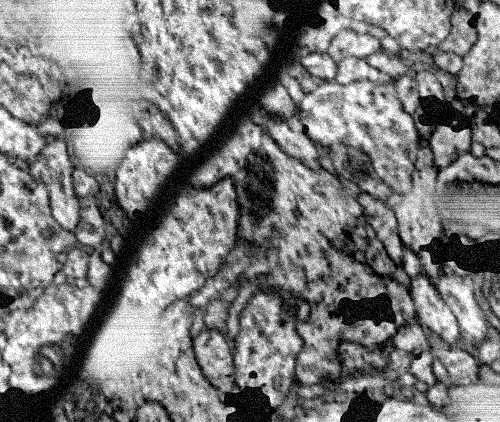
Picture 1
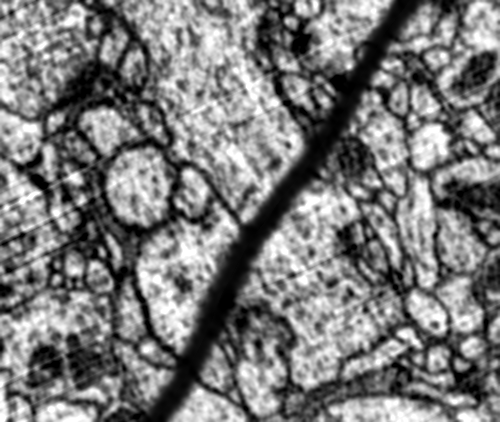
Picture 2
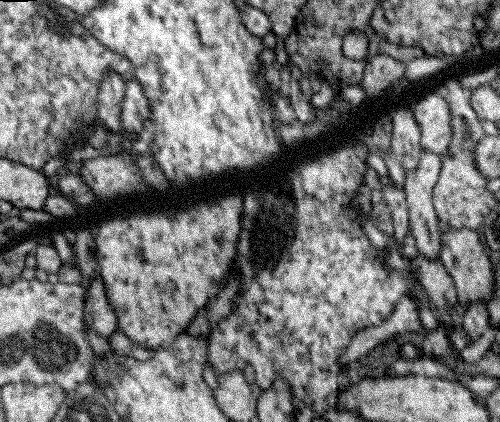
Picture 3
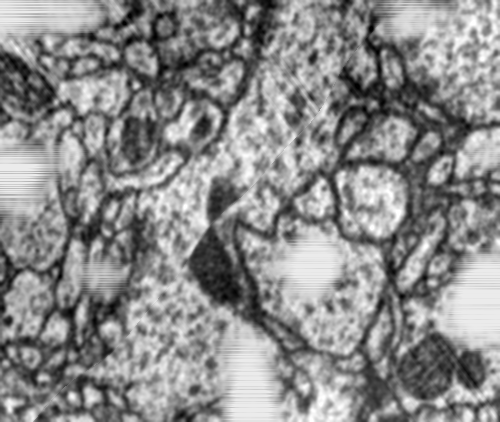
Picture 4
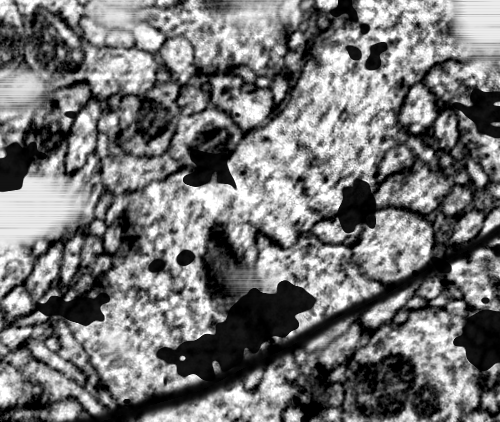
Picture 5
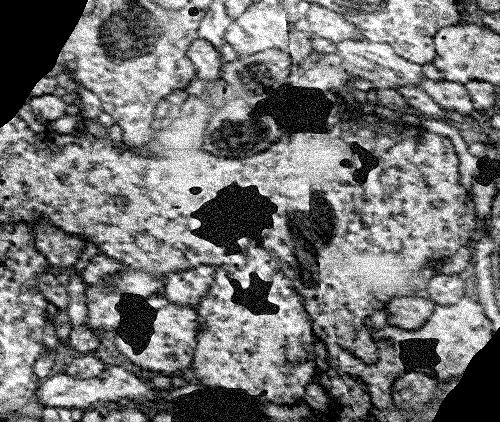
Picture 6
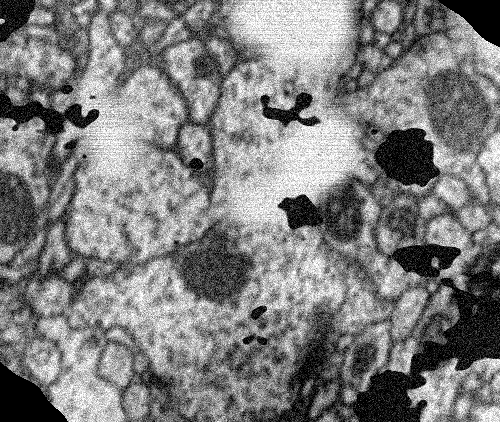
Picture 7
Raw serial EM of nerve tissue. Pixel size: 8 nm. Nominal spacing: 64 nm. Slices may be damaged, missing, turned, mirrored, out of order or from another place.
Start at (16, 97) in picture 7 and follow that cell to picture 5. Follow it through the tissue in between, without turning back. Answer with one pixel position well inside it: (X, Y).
(458, 308)

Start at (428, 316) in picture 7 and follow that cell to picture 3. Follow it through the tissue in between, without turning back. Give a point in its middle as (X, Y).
(461, 200)

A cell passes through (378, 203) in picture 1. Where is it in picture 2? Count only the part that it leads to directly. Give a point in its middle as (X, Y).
(379, 220)

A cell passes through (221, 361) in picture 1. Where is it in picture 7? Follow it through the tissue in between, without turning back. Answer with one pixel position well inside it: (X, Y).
(116, 365)

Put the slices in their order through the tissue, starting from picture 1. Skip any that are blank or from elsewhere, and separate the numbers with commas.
1, 2, 3, 4, 5, 6, 7

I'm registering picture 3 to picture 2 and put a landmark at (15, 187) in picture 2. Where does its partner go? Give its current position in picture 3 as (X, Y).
(11, 221)

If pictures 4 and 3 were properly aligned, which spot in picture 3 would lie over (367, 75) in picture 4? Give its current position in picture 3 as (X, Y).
(136, 117)

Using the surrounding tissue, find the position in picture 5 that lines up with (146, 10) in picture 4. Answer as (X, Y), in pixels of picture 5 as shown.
(196, 8)

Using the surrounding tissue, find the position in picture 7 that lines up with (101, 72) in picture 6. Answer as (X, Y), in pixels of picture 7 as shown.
(417, 75)

